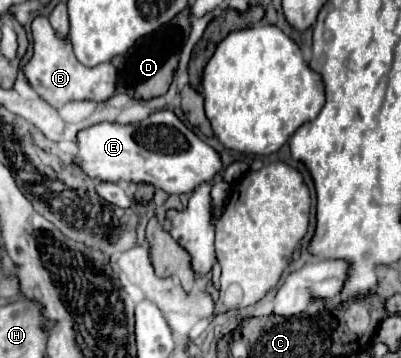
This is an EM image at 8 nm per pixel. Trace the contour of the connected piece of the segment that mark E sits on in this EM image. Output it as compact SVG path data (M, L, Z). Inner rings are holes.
M158 110L130 126L102 122L82 130L78 134L78 164L88 176L104 182L148 182L168 194L194 192L202 182L212 182L222 170L220 154L188 130L170 110Z

